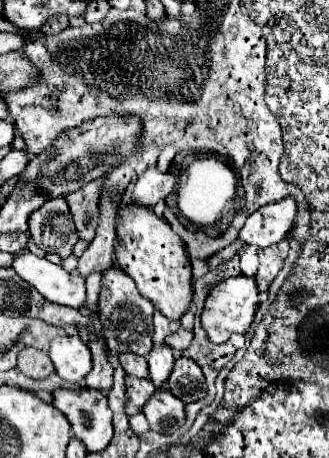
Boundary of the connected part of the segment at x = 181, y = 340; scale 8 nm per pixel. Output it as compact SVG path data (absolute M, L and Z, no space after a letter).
M182 327L174 333L174 335L170 335L168 337L168 341L166 341L166 345L168 347L172 347L172 349L176 349L176 351L186 351L188 347L190 347L190 343L192 343L192 333L190 331L184 331Z

